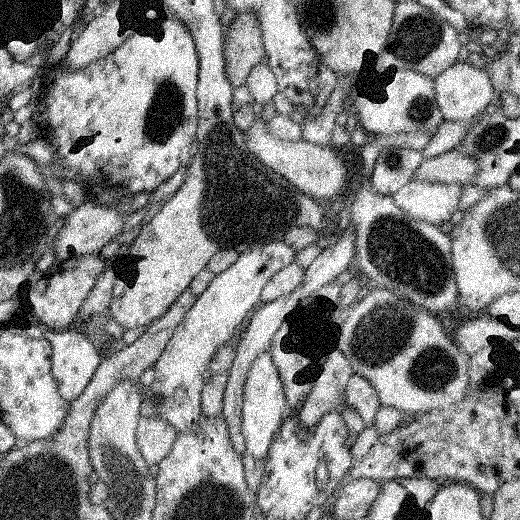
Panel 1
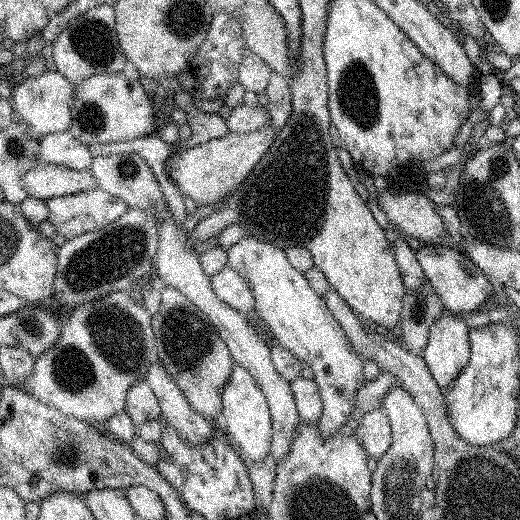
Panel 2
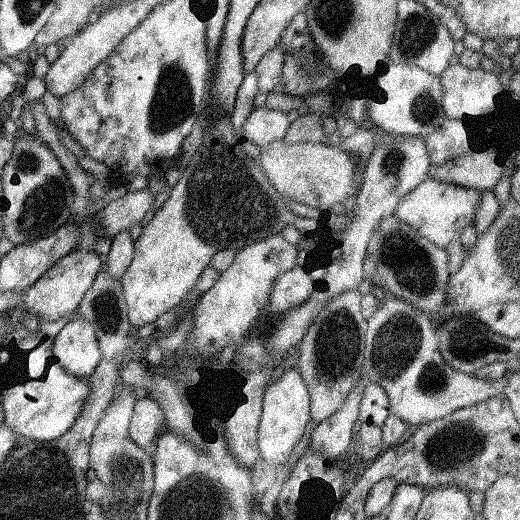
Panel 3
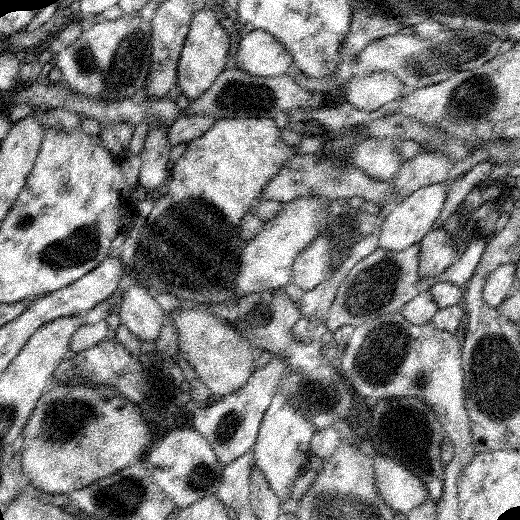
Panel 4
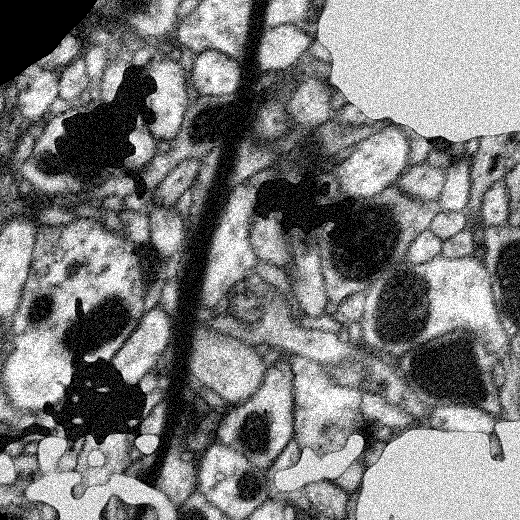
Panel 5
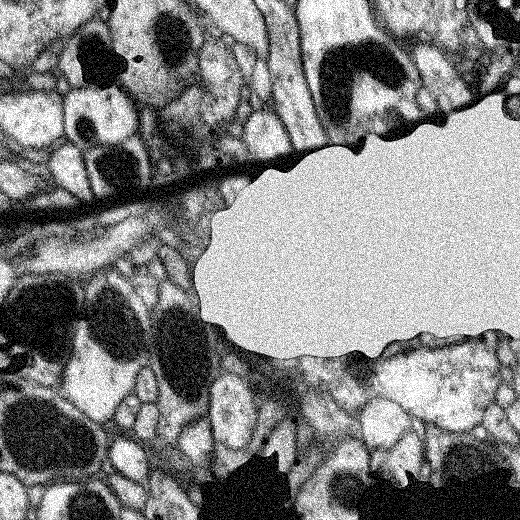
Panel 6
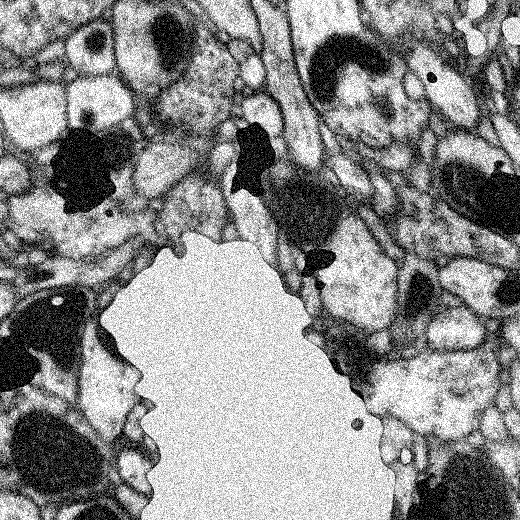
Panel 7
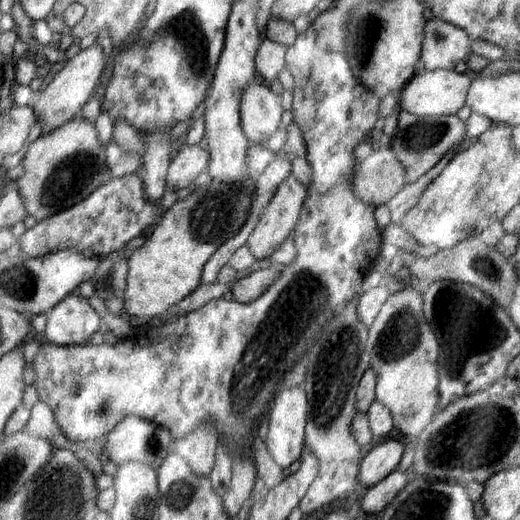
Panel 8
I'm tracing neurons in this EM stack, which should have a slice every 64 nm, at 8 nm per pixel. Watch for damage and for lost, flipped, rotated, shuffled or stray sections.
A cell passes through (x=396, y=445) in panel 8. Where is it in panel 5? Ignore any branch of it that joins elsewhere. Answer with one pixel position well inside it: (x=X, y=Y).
(x=494, y=209)

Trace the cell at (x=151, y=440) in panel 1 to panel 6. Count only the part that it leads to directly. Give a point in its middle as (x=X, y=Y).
(x=382, y=422)

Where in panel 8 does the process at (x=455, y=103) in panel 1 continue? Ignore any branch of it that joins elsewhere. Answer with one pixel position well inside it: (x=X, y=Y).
(x=511, y=99)

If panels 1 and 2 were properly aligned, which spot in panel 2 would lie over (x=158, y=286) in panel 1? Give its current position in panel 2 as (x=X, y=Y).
(x=360, y=279)

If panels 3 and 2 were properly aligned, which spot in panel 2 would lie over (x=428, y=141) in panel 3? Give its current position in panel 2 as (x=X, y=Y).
(x=85, y=151)

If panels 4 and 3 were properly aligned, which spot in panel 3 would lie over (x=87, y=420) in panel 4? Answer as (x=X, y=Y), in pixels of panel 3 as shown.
(x=345, y=35)

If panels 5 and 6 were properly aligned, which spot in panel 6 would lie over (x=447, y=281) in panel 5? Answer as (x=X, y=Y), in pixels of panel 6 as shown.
(x=109, y=379)

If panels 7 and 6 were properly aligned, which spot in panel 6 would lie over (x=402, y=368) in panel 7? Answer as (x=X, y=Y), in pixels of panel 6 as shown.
(x=398, y=356)

